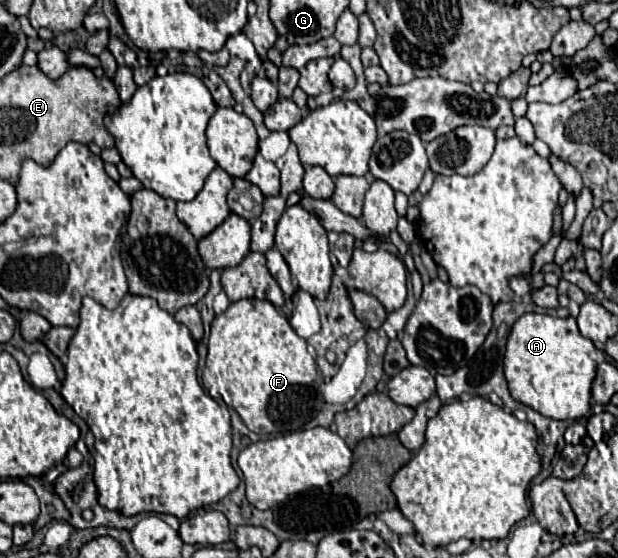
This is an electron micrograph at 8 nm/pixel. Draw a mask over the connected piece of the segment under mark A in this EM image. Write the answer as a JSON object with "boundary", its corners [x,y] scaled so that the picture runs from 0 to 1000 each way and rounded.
{"boundary":[[[841,566],[822,602],[816,638],[816,670],[828,713],[893,753],[935,753],[951,746],[958,717],[955,699],[968,663],[968,652],[955,638],[958,631],[961,616],[939,599],[929,566]]]}

